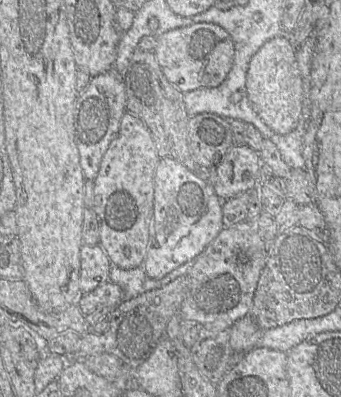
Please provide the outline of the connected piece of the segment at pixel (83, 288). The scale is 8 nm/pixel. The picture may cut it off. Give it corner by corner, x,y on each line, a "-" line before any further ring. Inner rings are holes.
82,245
80,250
80,294
87,294
110,281
111,261
101,245

